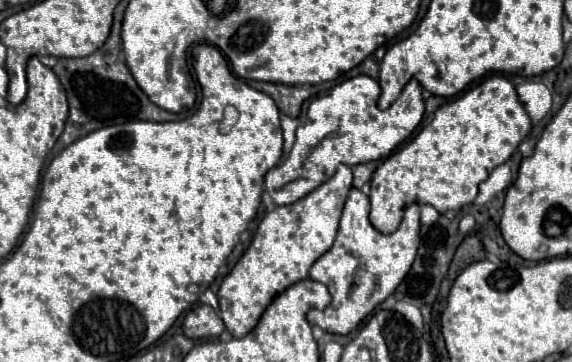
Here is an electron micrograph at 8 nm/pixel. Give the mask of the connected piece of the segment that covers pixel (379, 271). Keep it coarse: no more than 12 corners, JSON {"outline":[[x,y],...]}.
{"outline":[[352,188],[334,246],[310,268],[332,302],[308,322],[350,334],[408,274],[420,206],[398,232]]}

